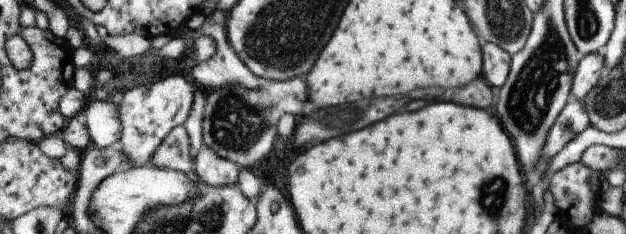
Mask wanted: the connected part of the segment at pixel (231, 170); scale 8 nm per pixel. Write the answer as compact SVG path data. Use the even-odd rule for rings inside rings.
M204 143L198 159L196 159L196 177L206 185L238 185L242 167L236 161L224 159L222 155L214 153L212 147Z

